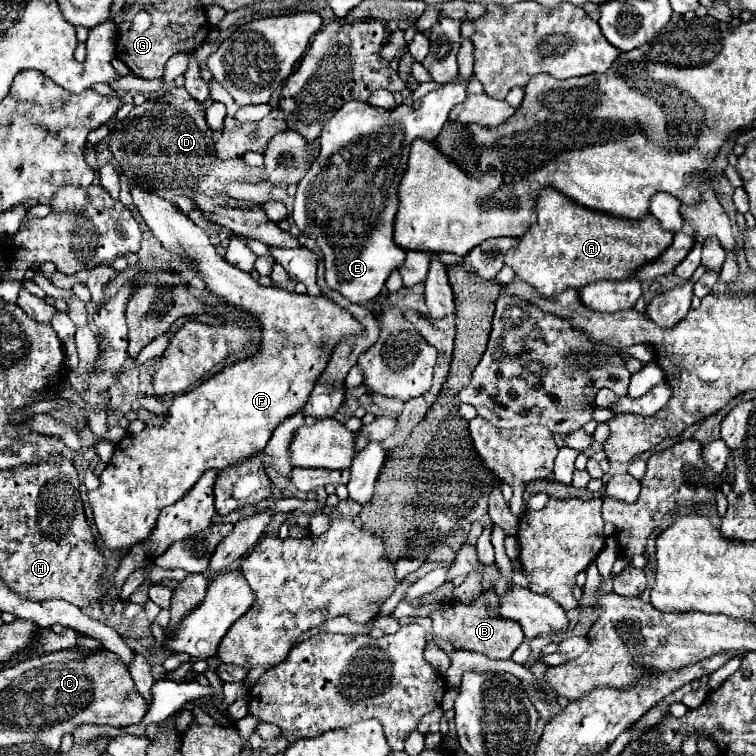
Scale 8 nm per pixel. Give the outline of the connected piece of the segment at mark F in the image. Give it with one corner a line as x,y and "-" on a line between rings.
132,188
130,192
134,198
134,204
140,210
140,216
144,218
146,226
154,232
154,236
160,240
160,244
172,254
178,254
182,260
186,260
190,268
194,268
196,274
204,280
206,288
212,294
216,294
224,304
240,308
246,314
252,314
256,318
256,324
262,330
262,342
254,356
244,358
236,364
230,364
218,374
214,374
210,380
206,380
202,386
174,396
172,406
168,410
168,422
164,426
160,428
146,426
140,434
126,434
116,444
112,460
108,462
106,470
100,474
100,488
88,492
88,502
94,514
94,522
108,550
130,550
134,544
148,540
162,508
172,506
182,496
186,496
206,470
210,468
222,470
222,468
234,466
240,460
250,458
256,452
264,450
274,428
282,420
290,418
292,414
304,408
316,380
324,372
340,338
356,336
364,330
362,324
354,320
348,310
340,308
326,296
292,294
278,286
270,286
270,288
260,286
248,272
242,272
232,264
228,264
216,252
216,246
212,246
208,234
200,226
196,226
186,214
176,210
176,204
162,200
152,192
144,192
142,188

